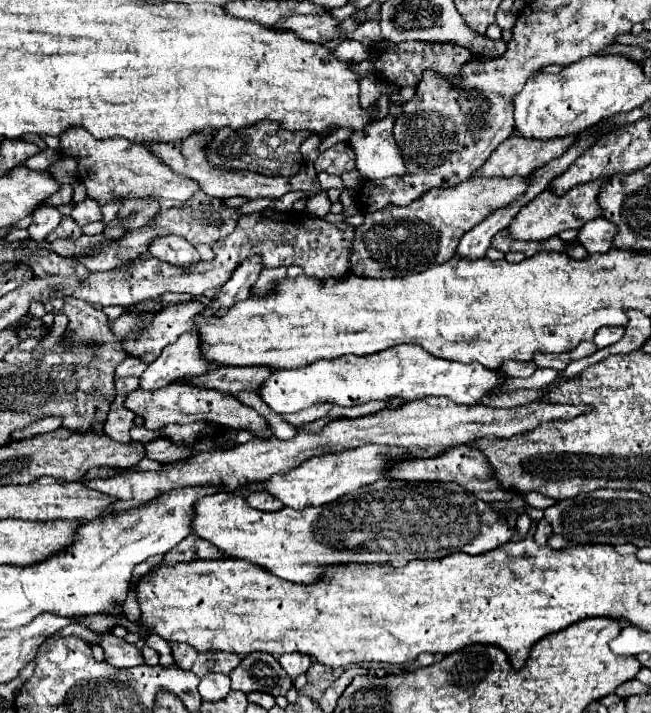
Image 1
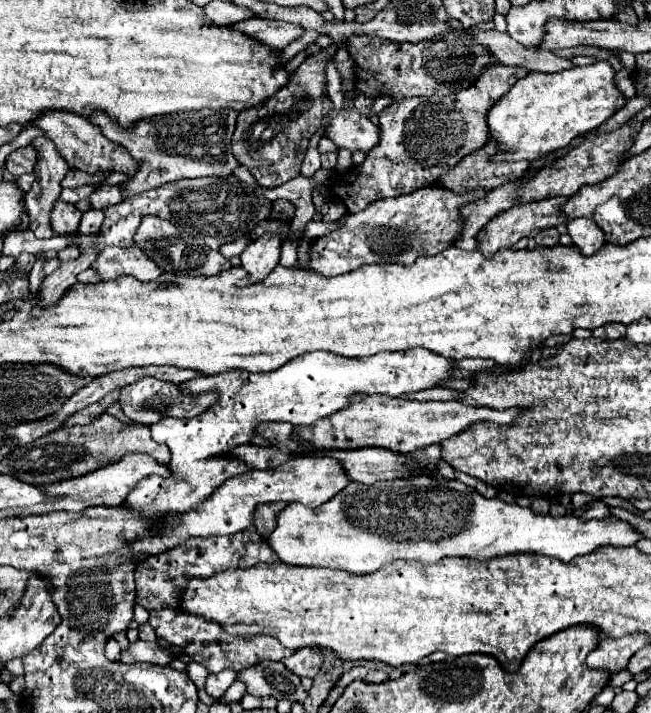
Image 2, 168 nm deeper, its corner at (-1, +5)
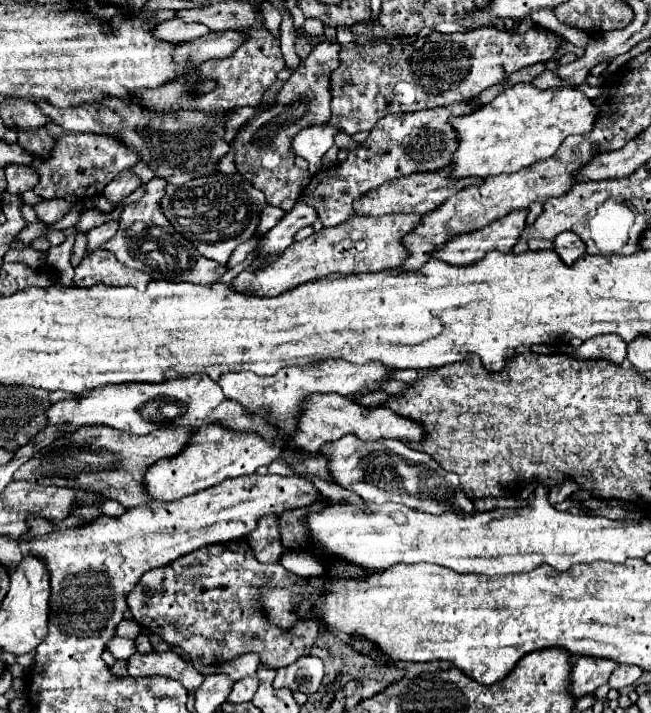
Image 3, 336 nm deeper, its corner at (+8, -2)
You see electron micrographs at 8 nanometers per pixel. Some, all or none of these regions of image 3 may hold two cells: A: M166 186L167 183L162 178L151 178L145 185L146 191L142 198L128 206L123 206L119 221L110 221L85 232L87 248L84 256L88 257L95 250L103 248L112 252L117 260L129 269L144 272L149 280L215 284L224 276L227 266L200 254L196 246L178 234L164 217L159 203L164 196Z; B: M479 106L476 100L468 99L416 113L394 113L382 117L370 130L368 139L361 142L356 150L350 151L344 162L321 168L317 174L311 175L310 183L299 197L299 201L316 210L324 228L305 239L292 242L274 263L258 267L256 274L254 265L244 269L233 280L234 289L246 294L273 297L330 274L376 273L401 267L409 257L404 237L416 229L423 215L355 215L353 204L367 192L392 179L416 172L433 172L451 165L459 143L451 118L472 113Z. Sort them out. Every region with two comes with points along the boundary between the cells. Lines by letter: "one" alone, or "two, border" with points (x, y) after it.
A: two, border (119, 221), (114, 235), (102, 247)
B: two, border (355, 215), (339, 224), (324, 227)

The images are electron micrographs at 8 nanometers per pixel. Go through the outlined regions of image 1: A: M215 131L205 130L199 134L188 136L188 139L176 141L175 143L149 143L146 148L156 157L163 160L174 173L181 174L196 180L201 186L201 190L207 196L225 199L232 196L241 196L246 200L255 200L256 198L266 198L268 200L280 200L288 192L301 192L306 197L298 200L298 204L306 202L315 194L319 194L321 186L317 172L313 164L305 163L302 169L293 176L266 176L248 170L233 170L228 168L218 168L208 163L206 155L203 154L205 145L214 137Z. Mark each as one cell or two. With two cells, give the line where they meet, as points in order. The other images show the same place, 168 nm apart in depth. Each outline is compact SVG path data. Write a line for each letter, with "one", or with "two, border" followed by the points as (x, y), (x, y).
A: one

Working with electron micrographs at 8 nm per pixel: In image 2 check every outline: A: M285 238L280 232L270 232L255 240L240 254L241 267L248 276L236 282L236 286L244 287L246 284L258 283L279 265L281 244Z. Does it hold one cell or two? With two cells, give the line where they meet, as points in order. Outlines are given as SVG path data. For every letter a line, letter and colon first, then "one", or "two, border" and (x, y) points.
A: one

